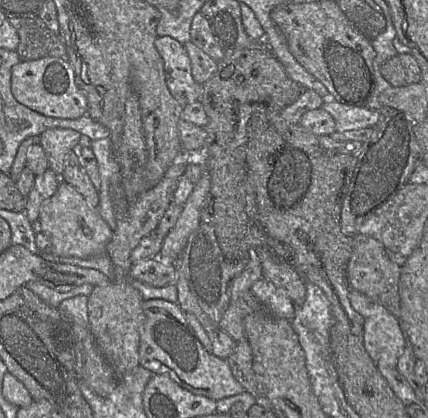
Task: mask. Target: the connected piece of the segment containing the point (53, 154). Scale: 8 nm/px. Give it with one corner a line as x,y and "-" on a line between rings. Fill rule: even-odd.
52,128
39,136
39,144
43,148
49,169
61,176
64,170
66,155
78,149
81,134
75,130

